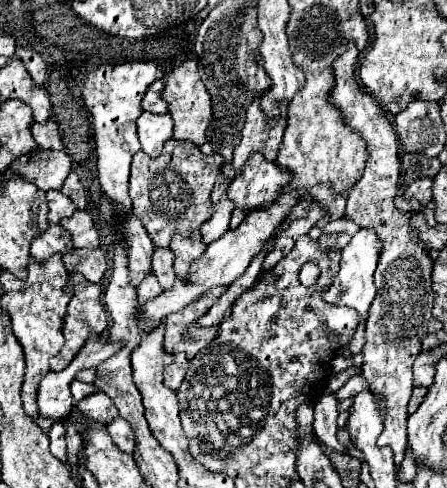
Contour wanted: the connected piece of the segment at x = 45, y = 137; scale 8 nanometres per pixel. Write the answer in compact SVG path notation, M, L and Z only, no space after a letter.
M49 120L47 124L33 124L31 132L43 150L63 150L63 140L55 122Z

